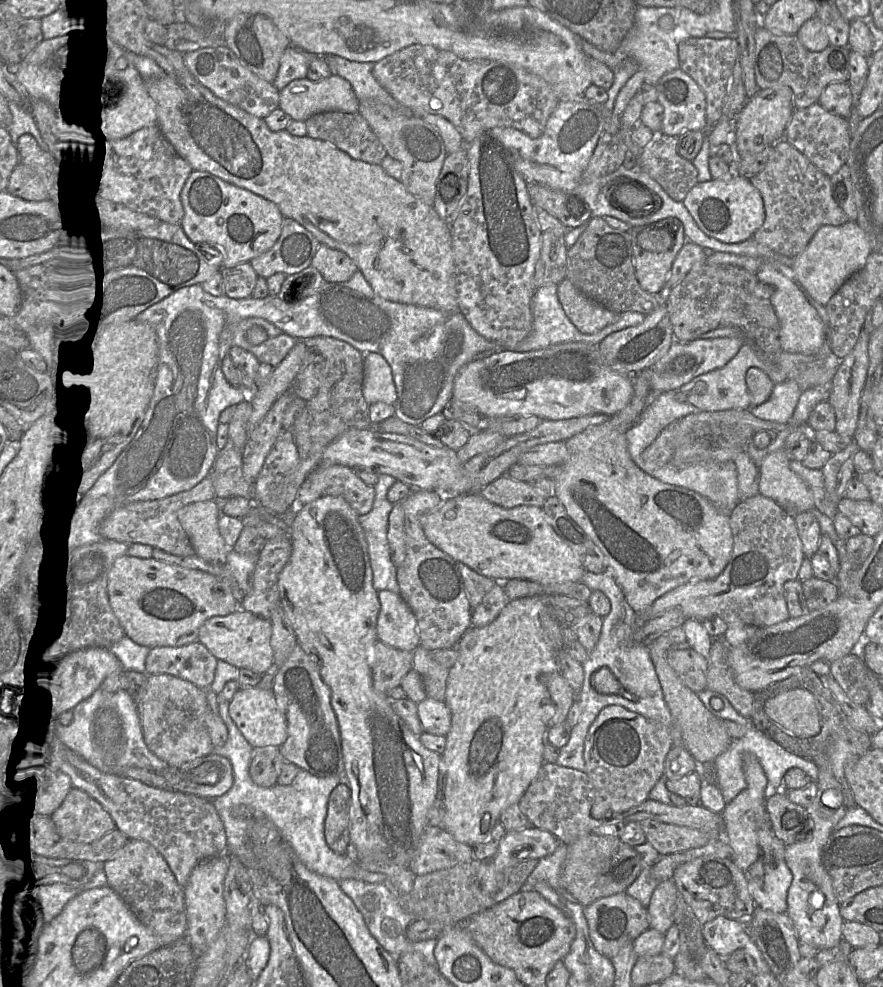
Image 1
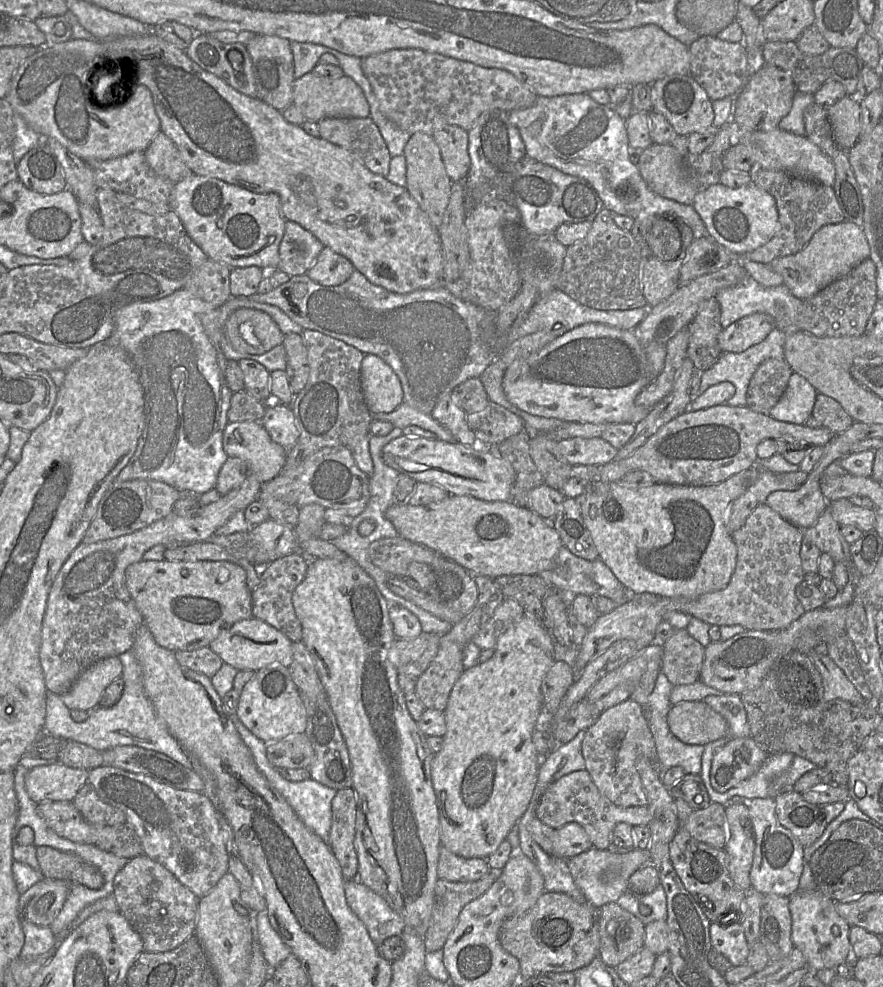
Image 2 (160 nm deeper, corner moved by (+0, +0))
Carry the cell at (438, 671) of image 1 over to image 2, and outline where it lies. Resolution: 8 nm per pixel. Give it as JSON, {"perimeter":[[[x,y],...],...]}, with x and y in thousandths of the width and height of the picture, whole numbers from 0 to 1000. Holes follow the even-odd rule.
{"perimeter":[[[537,583],[536,586],[541,597],[539,611],[518,632],[513,633],[507,641],[499,644],[497,658],[493,667],[484,679],[471,688],[470,702],[481,718],[493,718],[503,721],[510,702],[527,679],[524,674],[524,660],[528,652],[535,649],[545,634],[553,629],[561,617],[572,607],[559,587],[546,583]]]}

